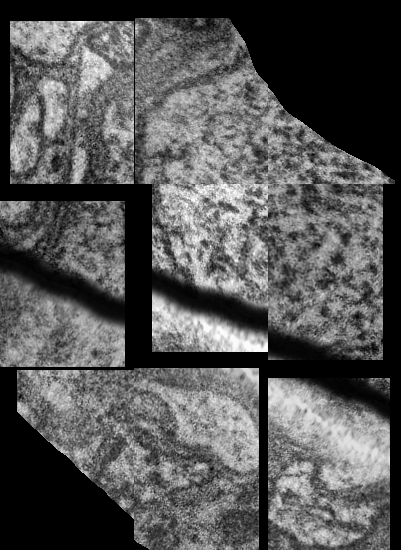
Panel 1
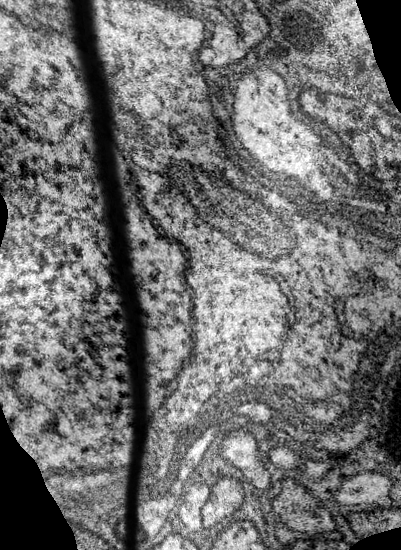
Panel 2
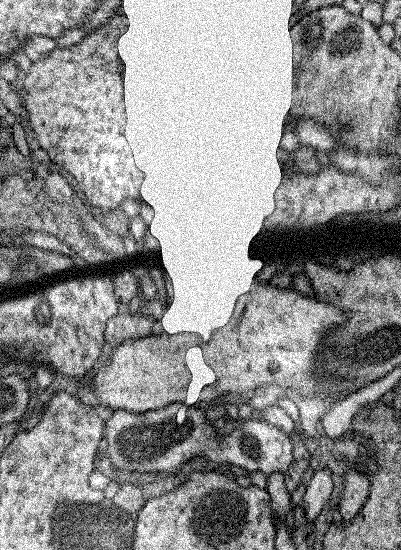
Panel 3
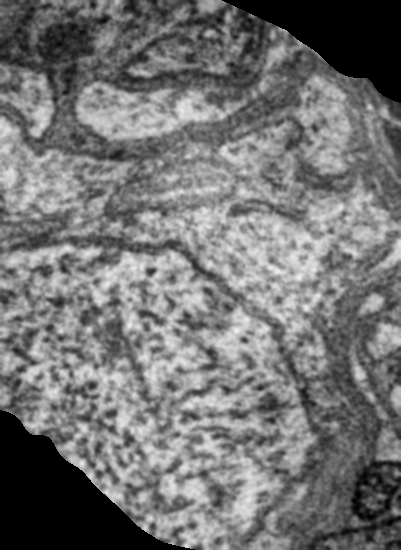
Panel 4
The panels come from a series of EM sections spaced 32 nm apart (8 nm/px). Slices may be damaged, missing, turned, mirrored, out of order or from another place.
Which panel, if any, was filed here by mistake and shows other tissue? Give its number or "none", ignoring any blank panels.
3

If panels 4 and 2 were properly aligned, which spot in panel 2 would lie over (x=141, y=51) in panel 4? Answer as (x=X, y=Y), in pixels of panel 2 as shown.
(x=325, y=94)

